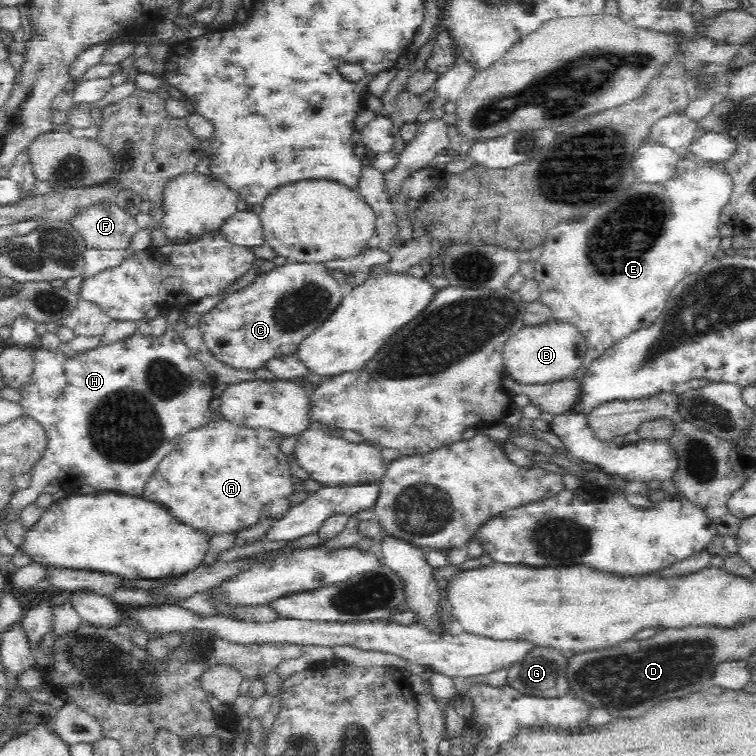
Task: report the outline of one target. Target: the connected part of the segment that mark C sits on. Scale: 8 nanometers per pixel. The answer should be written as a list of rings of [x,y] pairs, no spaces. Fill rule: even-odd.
[[[300,261],[284,266],[268,267],[259,274],[252,284],[243,286],[238,292],[228,294],[198,322],[202,343],[220,364],[234,370],[258,370],[266,367],[268,360],[296,355],[300,344],[311,336],[324,321],[328,321],[343,300],[341,286],[330,276],[325,264],[302,263]]]

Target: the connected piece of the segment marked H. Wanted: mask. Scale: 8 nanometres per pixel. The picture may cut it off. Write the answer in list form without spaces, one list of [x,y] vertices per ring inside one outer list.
[[[169,329],[159,339],[144,337],[140,332],[127,340],[98,345],[94,350],[78,352],[66,358],[60,350],[33,352],[33,369],[30,378],[18,388],[20,407],[24,415],[34,418],[46,429],[48,444],[40,460],[31,470],[28,488],[12,495],[5,509],[21,510],[34,503],[44,488],[54,480],[60,488],[90,486],[96,493],[114,492],[142,497],[144,485],[151,478],[161,460],[168,456],[181,436],[192,429],[208,424],[212,419],[209,401],[216,381],[193,357],[192,352]]]

